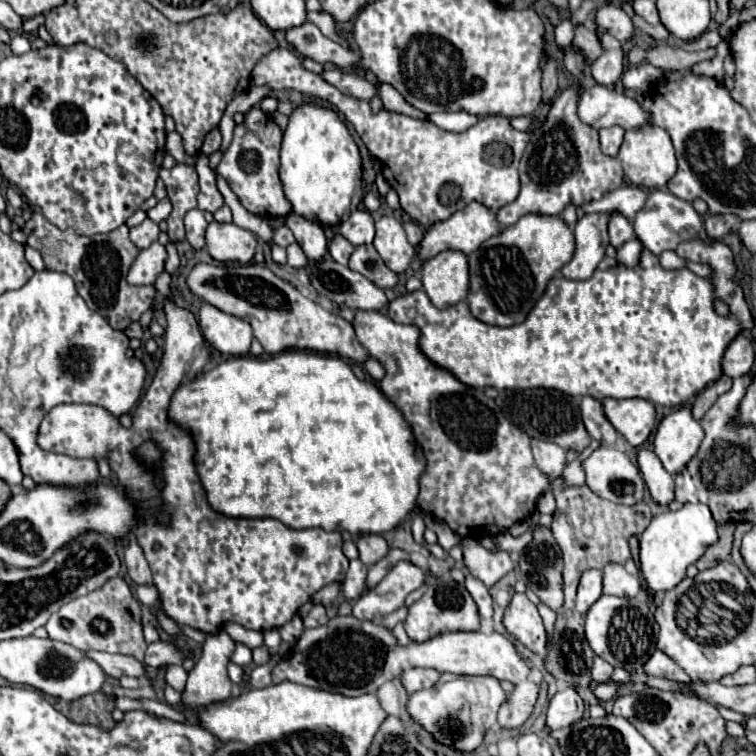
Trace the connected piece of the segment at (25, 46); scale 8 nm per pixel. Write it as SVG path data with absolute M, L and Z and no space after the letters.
M16 35L14 39L12 39L12 53L14 55L22 55L22 53L28 53L30 51L30 41L24 37L24 35Z

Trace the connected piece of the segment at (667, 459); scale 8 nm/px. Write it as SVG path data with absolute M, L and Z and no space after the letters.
M688 407L664 417L654 435L654 453L670 475L682 473L694 459L702 443L704 431Z

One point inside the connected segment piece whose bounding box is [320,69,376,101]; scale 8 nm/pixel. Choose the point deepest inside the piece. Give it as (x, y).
(353, 86)

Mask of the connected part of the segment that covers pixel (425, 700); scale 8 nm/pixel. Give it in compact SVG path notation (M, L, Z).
M442 673L440 681L418 693L410 695L408 711L410 715L434 735L436 741L460 749L460 751L474 751L486 733L496 723L498 707L506 701L506 693L500 687L500 681L486 675L454 675Z

